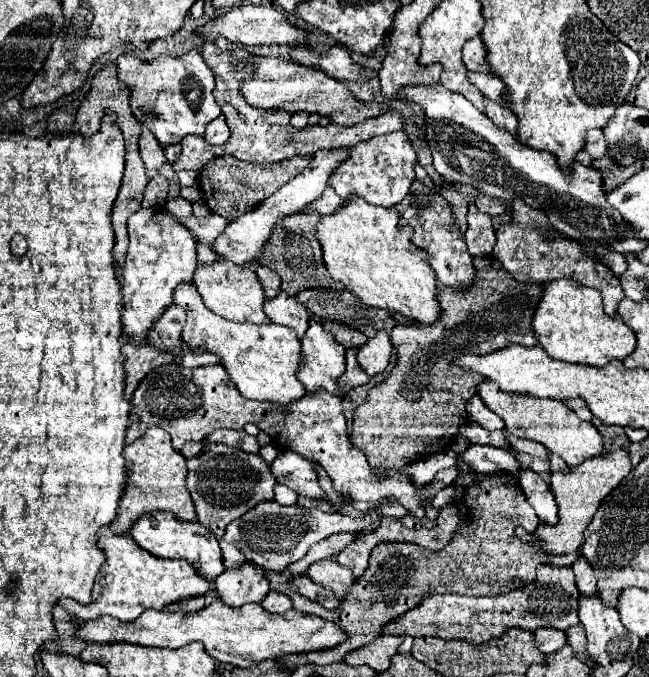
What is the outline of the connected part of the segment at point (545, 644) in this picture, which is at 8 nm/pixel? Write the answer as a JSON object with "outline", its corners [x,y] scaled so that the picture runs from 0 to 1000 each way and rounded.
{"outline":[[[827,928],[824,948],[834,963],[852,966],[874,951],[874,939],[871,939],[871,934],[864,934],[858,928]]]}

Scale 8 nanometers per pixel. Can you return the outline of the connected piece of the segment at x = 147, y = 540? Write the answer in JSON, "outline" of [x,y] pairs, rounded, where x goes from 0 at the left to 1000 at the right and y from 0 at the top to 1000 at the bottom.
{"outline":[[[236,756],[217,768],[211,768],[211,774],[205,774],[202,780],[202,792],[208,795],[208,801],[223,809],[227,815],[233,815],[236,821],[245,824],[279,824],[288,827],[310,854],[328,860],[344,842],[344,824],[341,824],[341,812],[337,812],[337,801],[334,795],[310,774],[304,771],[273,771],[270,762],[263,762],[260,756]]]}

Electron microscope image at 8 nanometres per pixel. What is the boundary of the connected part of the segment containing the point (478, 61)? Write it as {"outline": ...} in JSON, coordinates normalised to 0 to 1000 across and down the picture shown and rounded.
{"outline":[[[729,53],[713,68],[713,92],[723,103],[732,106],[753,106],[753,97],[747,95],[747,68],[738,53]]]}

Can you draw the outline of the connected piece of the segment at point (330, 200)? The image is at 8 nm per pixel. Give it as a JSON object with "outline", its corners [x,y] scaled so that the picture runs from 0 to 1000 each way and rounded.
{"outline":[[[501,278],[501,284],[492,290],[492,295],[485,295],[482,301],[476,301],[470,307],[470,313],[488,310],[495,319],[507,319],[507,316],[516,316],[525,304],[529,304],[529,295],[510,278]]]}

